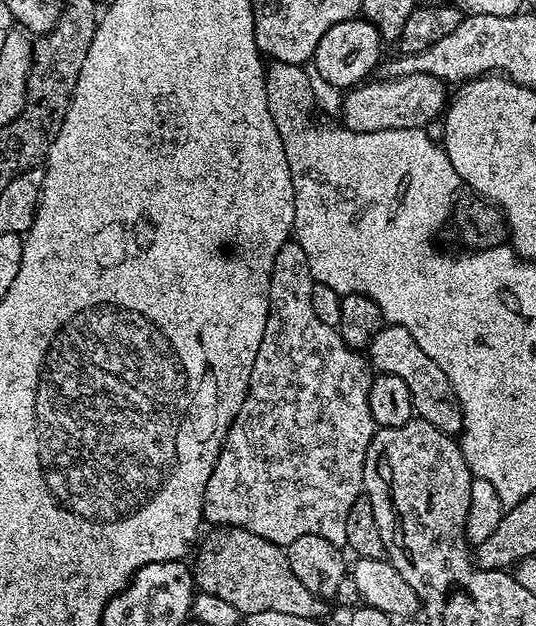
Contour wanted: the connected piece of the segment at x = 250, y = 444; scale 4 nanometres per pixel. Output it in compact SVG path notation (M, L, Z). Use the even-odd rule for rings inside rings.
M290 239L283 247L279 247L279 255L275 255L275 267L269 288L267 327L263 331L263 343L259 343L259 355L255 355L255 367L251 367L249 390L243 399L243 407L239 411L239 415L235 415L233 426L227 431L225 441L221 444L221 454L211 471L211 479L207 479L207 487L201 504L201 516L210 526L245 528L282 547L295 543L295 539L299 539L299 535L319 535L332 545L347 546L347 511L351 511L351 503L355 503L355 499L362 496L363 467L367 447L371 443L373 434L379 428L371 415L369 406L370 366L358 350L351 348L341 338L340 332L334 326L319 323L315 310L311 308L311 290L313 290L314 284L311 271L307 267L307 255L303 255L303 247L297 240Z

